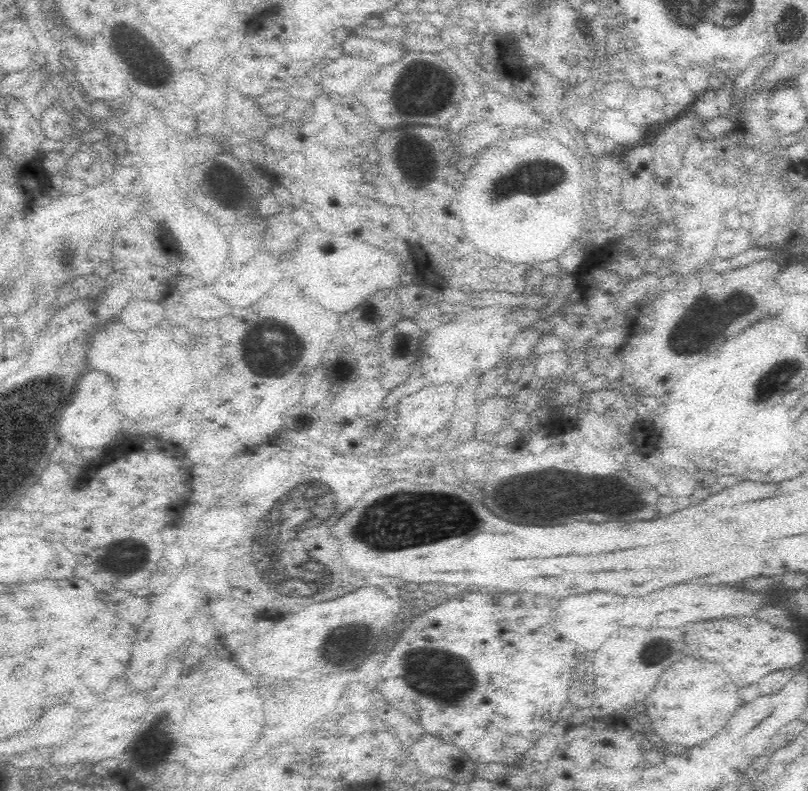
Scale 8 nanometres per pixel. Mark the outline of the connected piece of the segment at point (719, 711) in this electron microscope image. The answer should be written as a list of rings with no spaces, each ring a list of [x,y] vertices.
[[[684,658],[674,662],[658,680],[650,696],[646,698],[646,716],[650,718],[656,734],[676,746],[692,748],[708,738],[712,738],[726,722],[728,716],[736,710],[732,684],[726,678],[728,674],[712,662],[700,662],[694,658]]]

